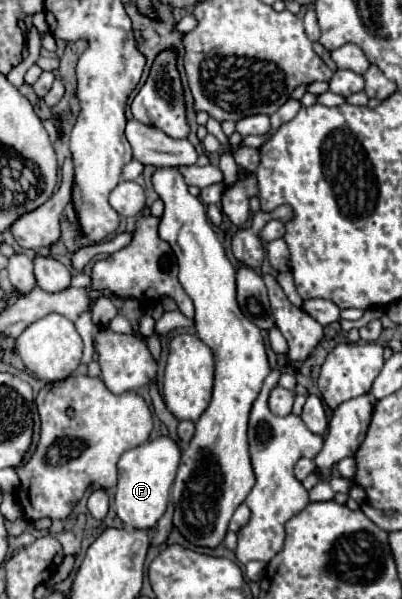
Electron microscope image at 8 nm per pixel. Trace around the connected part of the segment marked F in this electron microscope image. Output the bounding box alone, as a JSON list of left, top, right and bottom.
[114,435,180,529]

